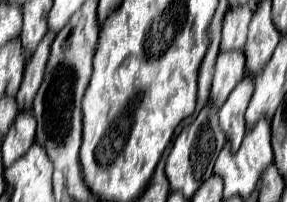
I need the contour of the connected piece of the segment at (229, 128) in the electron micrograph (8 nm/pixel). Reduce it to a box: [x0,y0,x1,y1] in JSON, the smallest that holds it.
[219,74,253,152]

